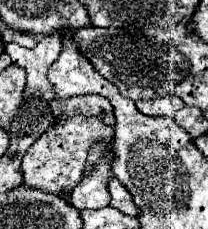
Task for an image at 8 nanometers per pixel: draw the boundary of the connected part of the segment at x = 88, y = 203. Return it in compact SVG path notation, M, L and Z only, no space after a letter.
M100 141L88 155L90 169L84 173L84 179L72 191L72 205L76 209L102 209L110 203L108 183L112 179L112 161L114 161L114 141Z

